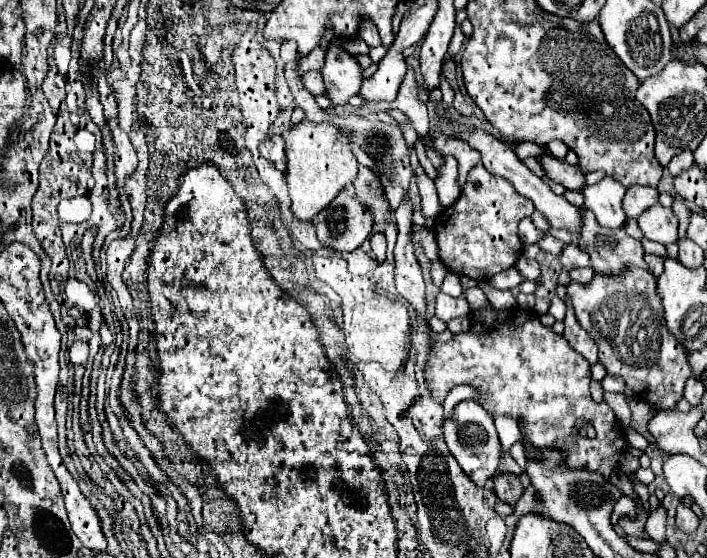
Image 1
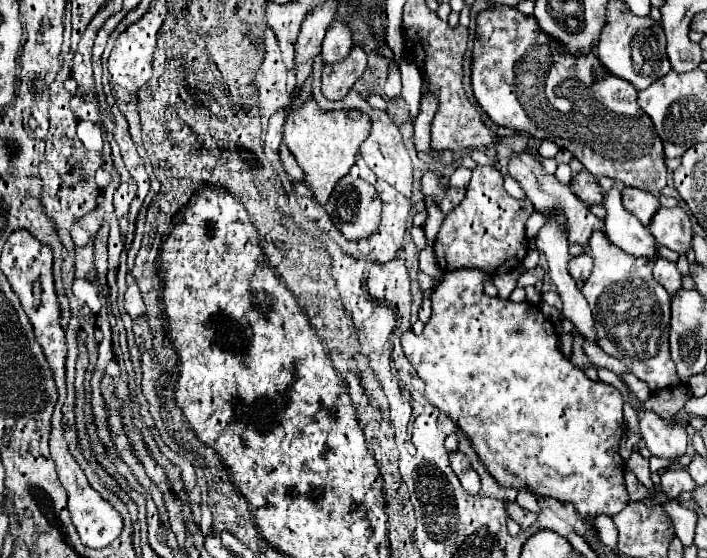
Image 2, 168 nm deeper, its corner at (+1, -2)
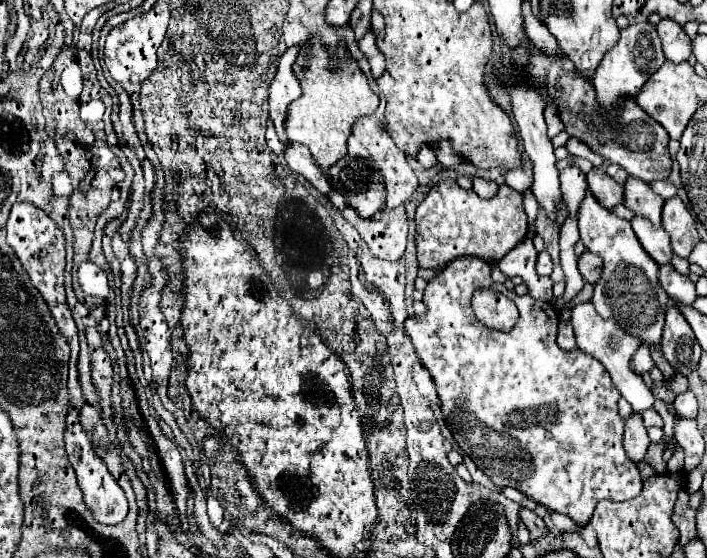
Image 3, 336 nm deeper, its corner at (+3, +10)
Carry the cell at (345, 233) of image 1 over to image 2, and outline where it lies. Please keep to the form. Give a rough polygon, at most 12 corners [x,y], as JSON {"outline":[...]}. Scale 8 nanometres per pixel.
{"outline":[[344,176],[326,214],[346,240],[380,226],[380,196],[368,182]]}

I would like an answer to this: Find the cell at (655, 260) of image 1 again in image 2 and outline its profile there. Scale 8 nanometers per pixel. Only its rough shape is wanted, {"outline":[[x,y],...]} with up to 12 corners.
{"outline":[[654,260],[654,280],[670,294],[682,286],[676,264]]}

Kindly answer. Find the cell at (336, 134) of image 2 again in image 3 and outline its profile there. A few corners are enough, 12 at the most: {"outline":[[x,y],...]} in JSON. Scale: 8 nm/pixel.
{"outline":[[344,40],[298,44],[286,134],[326,172],[378,108]]}

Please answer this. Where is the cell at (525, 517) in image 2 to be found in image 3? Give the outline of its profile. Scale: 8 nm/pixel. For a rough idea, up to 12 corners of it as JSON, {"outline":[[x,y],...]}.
{"outline":[[522,508],[520,520],[532,542],[546,536],[544,520],[534,510]]}

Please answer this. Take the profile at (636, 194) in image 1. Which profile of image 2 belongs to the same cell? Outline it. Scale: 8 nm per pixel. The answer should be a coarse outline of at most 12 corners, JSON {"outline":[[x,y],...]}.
{"outline":[[636,188],[622,190],[622,202],[644,226],[660,200]]}

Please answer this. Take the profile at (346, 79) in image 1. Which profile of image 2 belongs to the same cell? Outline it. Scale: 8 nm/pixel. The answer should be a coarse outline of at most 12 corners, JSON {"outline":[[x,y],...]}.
{"outline":[[334,22],[322,42],[324,64],[342,62],[352,48],[350,30]]}

